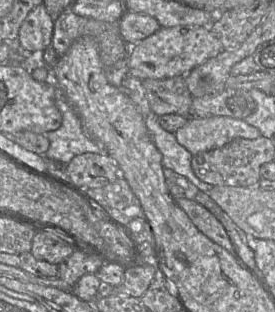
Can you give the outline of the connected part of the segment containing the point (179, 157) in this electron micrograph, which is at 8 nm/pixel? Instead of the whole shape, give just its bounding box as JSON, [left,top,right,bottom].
[144,112,212,193]

